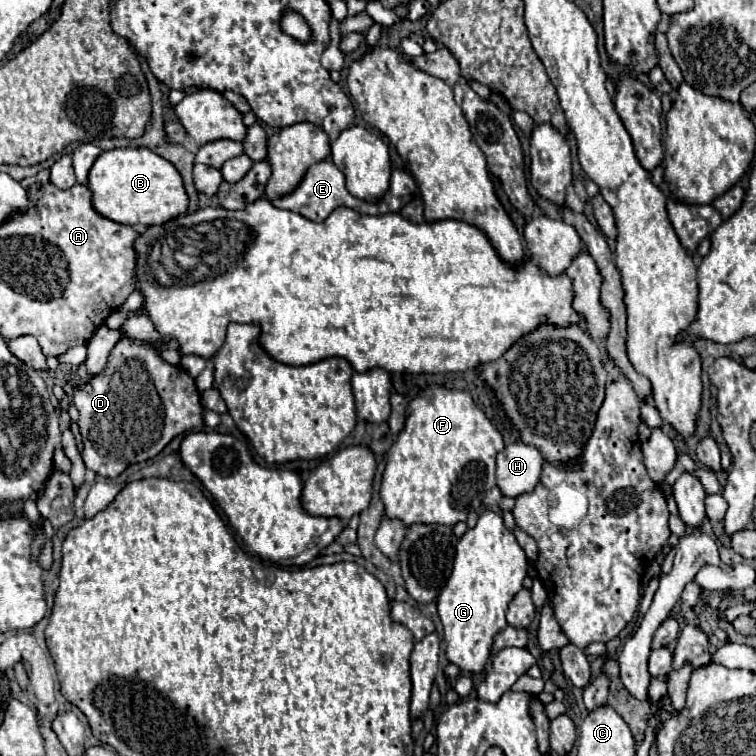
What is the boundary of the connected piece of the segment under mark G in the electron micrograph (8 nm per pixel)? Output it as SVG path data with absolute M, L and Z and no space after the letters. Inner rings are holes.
M494 510L482 512L476 526L460 538L452 576L438 596L438 616L444 626L446 656L460 670L484 670L494 634L508 626L504 614L510 600L522 590L526 570L528 558L514 534L504 526L502 516Z

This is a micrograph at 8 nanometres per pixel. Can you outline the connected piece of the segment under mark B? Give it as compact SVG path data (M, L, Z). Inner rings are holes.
M114 148L102 152L88 174L94 210L118 224L156 226L186 212L188 194L178 170L150 148Z

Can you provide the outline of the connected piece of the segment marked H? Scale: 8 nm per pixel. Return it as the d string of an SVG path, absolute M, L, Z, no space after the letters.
M512 442L496 456L496 484L504 496L520 496L534 490L542 472L542 454L538 448Z

